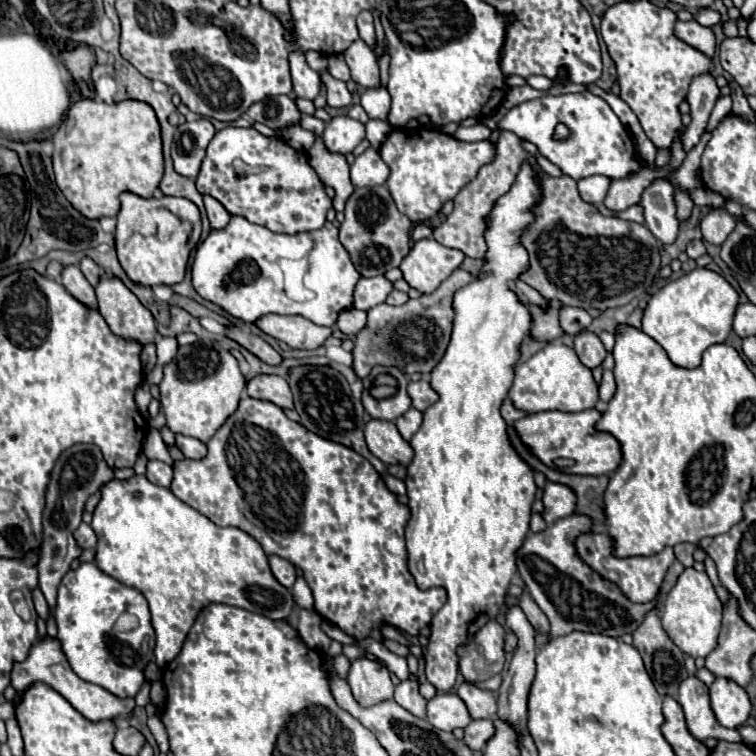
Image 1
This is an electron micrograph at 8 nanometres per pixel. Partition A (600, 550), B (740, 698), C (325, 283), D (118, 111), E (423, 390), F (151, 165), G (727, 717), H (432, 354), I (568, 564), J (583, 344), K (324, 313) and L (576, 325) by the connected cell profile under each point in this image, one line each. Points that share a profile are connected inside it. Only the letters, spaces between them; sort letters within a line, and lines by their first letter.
A
B G
C K
D F
E
H
I
J
L

